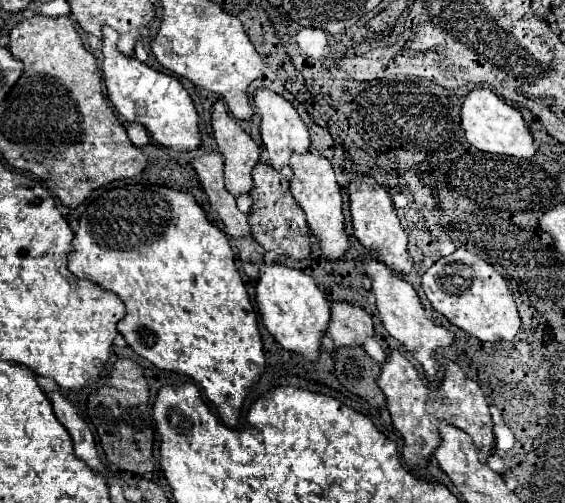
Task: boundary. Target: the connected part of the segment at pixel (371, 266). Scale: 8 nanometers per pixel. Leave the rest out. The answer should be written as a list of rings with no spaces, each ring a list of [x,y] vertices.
[[[367,252],[367,260],[365,260],[365,274],[371,276],[373,294],[377,298],[377,310],[379,310],[383,326],[423,366],[423,372],[425,372],[427,380],[435,380],[435,376],[439,372],[435,354],[437,354],[437,350],[449,348],[453,344],[453,334],[449,330],[441,328],[441,326],[435,326],[425,316],[425,310],[423,310],[423,306],[419,302],[419,296],[413,290],[413,286],[409,282],[405,282],[401,276],[393,274],[383,262],[377,262],[369,252]]]

